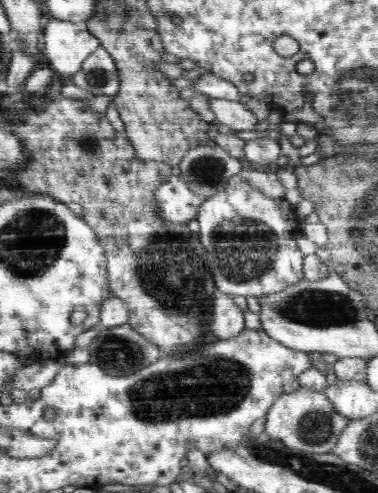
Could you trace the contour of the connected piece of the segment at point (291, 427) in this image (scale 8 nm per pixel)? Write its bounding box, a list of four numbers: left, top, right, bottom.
[264,387,349,454]

